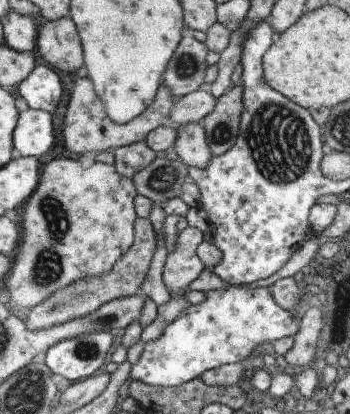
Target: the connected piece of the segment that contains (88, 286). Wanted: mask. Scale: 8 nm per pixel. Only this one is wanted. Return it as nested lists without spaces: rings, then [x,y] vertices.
[[[136,217],[133,228],[134,237],[131,246],[118,258],[118,261],[114,263],[110,271],[98,278],[86,278],[56,290],[44,301],[41,301],[38,307],[32,311],[34,313],[34,321],[24,319],[25,326],[30,331],[43,330],[92,313],[102,304],[114,298],[125,298],[126,296],[134,295],[146,274],[148,265],[150,265],[155,240],[154,229],[148,219]]]

